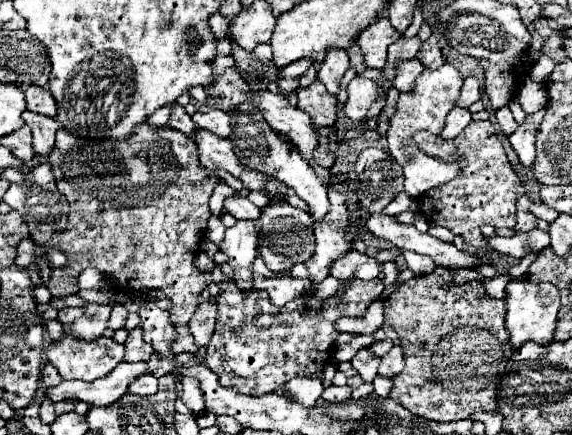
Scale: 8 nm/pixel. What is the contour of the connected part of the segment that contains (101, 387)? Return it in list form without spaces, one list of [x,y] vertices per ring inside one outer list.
[[[120,362],[106,378],[100,378],[96,382],[84,382],[84,380],[70,380],[62,382],[54,388],[46,388],[44,398],[50,402],[60,400],[78,400],[92,406],[110,406],[116,400],[120,400],[128,392],[128,384],[136,380],[136,376],[148,374],[146,362]]]

